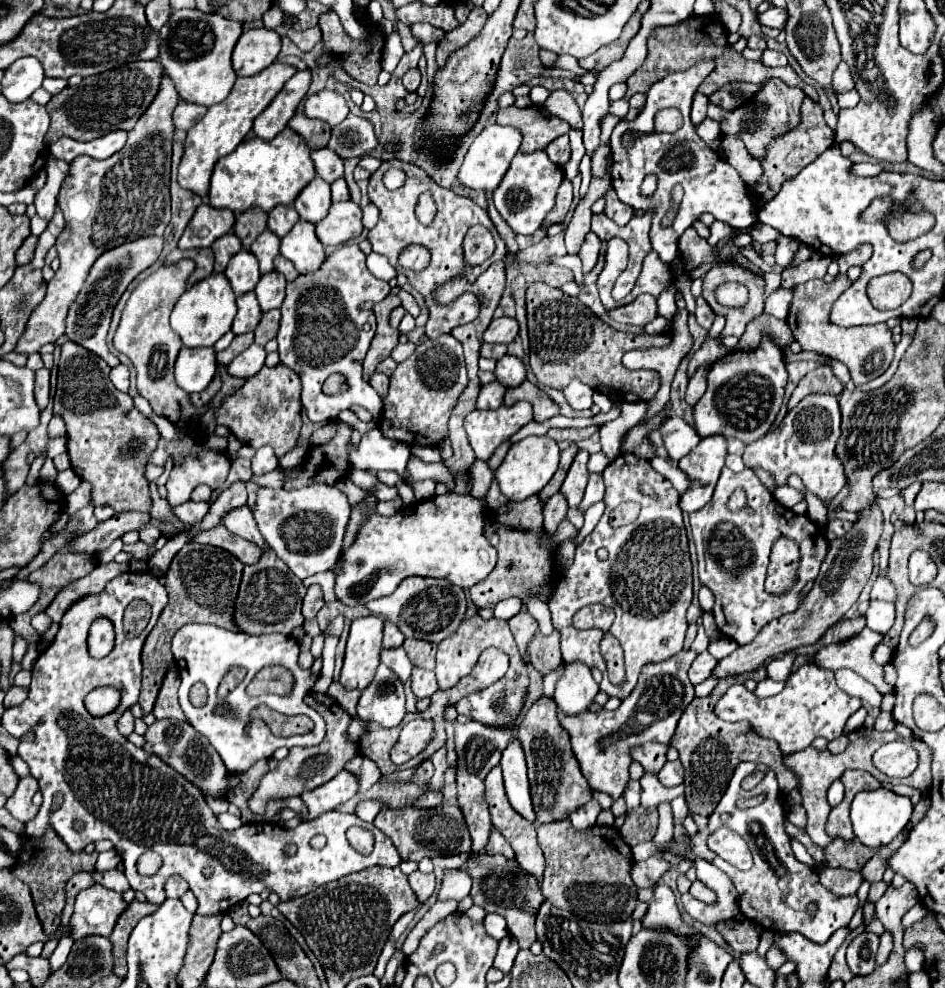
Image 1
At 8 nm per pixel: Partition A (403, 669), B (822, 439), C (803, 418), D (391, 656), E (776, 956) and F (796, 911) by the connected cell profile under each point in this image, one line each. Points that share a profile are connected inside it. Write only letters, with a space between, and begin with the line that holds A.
A D
B C
E
F

